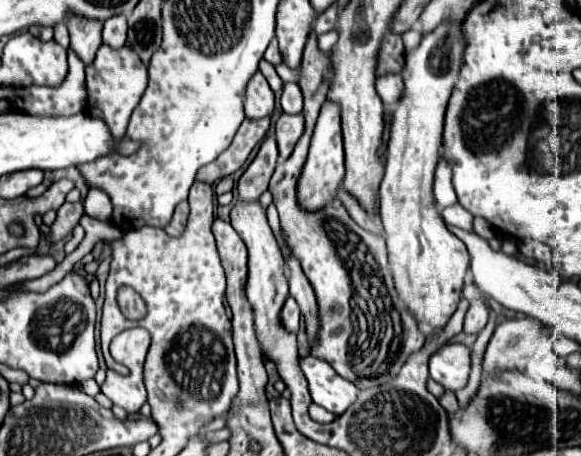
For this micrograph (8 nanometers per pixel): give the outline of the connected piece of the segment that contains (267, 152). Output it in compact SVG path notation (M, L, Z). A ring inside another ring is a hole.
M268 136L260 144L256 158L250 162L250 166L238 180L238 196L242 200L258 200L260 198L260 194L268 188L268 180L274 172L276 160L278 160L276 140L274 140L274 136Z

